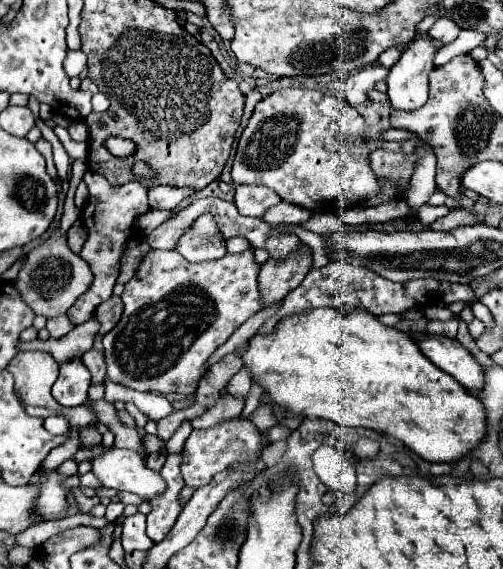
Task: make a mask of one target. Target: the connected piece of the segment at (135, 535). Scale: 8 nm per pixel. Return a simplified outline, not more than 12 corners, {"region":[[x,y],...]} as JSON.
{"region":[[145,515],[125,517],[121,543],[129,553],[155,545],[145,533]]}

